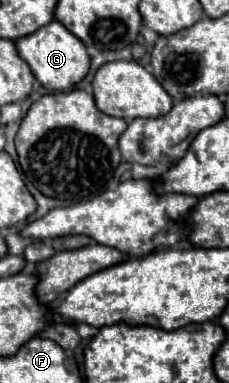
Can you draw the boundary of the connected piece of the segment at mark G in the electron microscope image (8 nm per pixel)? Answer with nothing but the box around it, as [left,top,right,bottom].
[16,21,90,91]

